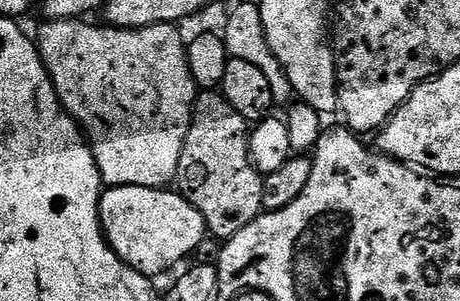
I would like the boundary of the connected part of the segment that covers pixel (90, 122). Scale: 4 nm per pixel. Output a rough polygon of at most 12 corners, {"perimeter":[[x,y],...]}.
{"perimeter":[[174,24],[37,44],[104,186],[175,181],[197,86]]}

